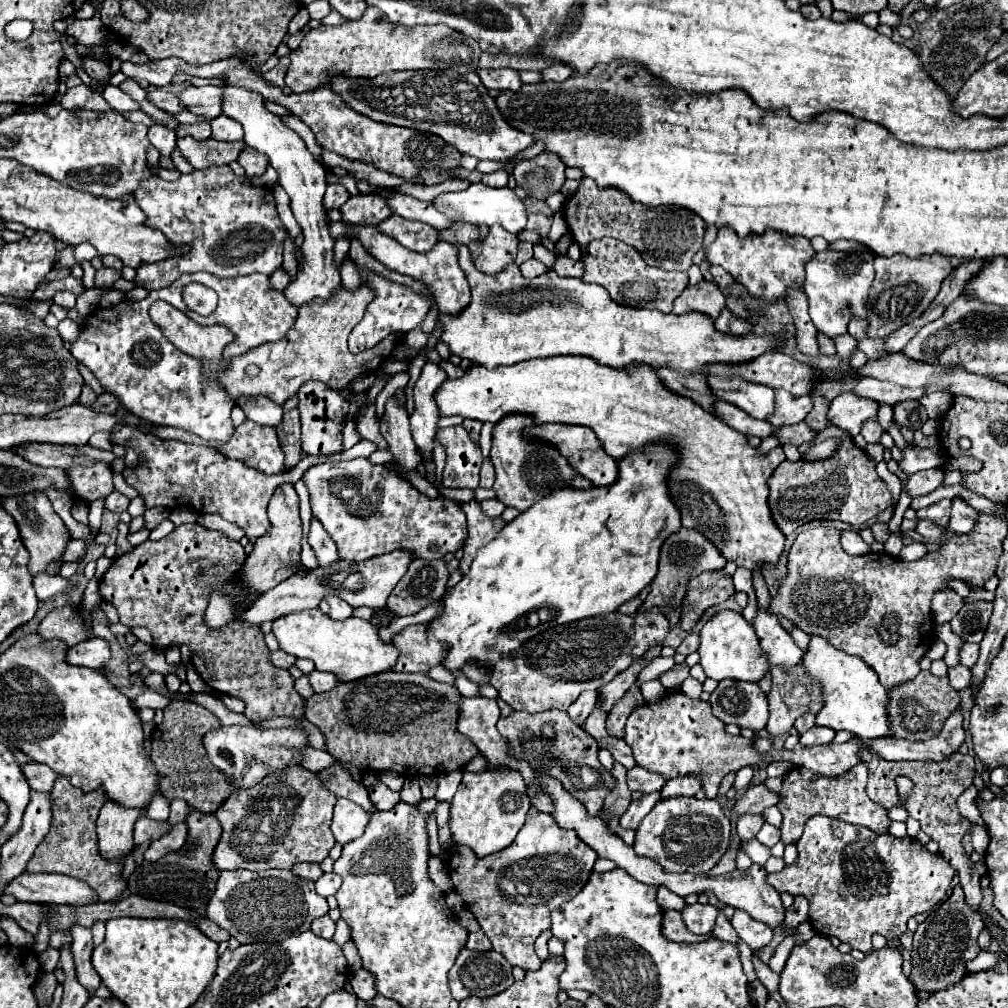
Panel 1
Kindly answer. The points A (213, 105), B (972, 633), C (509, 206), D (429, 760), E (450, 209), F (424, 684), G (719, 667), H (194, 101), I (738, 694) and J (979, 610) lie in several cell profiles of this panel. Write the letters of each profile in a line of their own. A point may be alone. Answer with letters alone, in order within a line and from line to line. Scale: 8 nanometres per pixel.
A H
B J
C E
D F
G
I

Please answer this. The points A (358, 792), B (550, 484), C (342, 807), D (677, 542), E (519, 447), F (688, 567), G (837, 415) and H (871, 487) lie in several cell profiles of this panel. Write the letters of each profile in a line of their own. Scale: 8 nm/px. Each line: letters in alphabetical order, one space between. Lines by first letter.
A
B E
C
D F
G
H

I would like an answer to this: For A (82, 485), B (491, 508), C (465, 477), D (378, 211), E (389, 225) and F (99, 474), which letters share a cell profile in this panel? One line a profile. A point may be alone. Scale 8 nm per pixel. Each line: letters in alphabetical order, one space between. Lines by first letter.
A F
B
C
D
E

